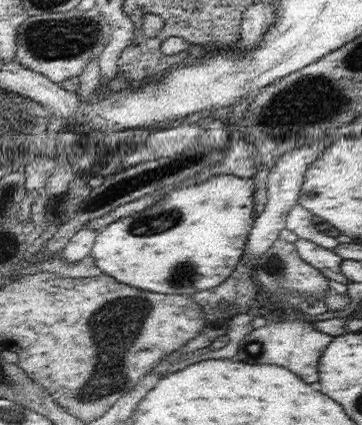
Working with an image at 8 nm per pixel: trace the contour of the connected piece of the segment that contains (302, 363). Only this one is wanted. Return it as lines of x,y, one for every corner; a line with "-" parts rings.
277,322
254,329
240,342
240,358
250,364
280,364
292,368
296,374
306,378
306,382
314,384
320,382
320,360
326,348
334,342
334,336
320,332
314,323
303,322

